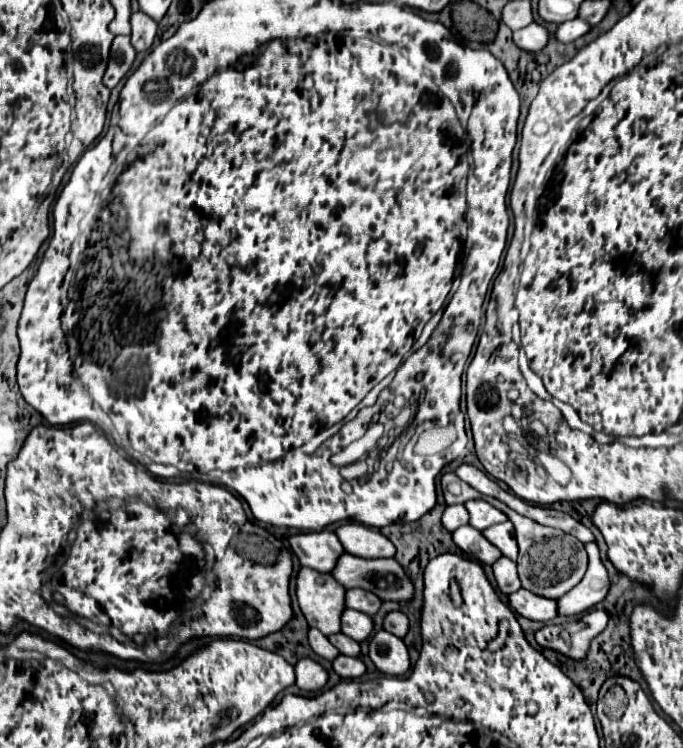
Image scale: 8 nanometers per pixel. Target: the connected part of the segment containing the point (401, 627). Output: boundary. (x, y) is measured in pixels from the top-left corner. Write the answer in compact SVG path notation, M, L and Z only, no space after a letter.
M391 611L383 621L383 629L397 635L397 637L405 637L409 631L409 619L401 611Z

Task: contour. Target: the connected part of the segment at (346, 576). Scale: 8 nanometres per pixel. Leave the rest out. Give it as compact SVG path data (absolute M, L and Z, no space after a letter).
M343 553L333 575L345 589L359 587L383 601L401 603L415 597L415 585L397 559L361 559Z

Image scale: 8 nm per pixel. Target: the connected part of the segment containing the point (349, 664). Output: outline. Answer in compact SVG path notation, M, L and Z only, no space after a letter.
M339 655L333 661L333 669L337 675L343 679L357 679L365 673L365 663L359 657L349 657L349 655Z

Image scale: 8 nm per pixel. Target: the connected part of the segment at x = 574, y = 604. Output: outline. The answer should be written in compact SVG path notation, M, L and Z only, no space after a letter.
M587 543L585 549L589 553L589 569L585 577L559 599L559 615L581 615L599 601L603 601L609 591L607 569L599 557L597 543Z

